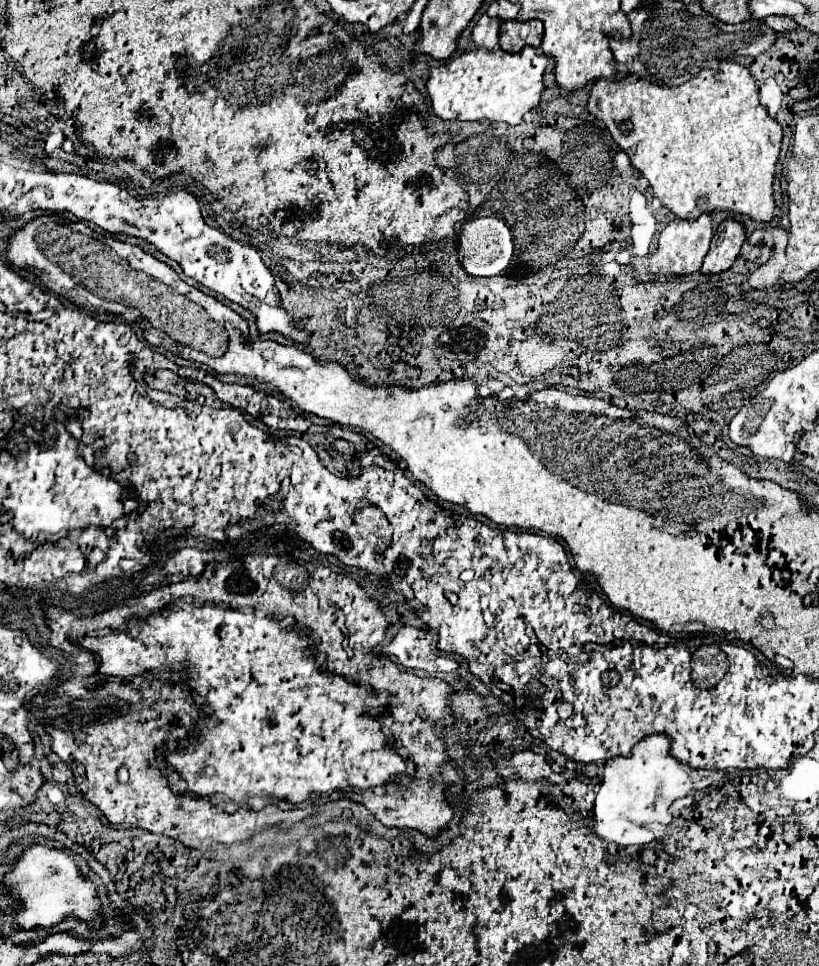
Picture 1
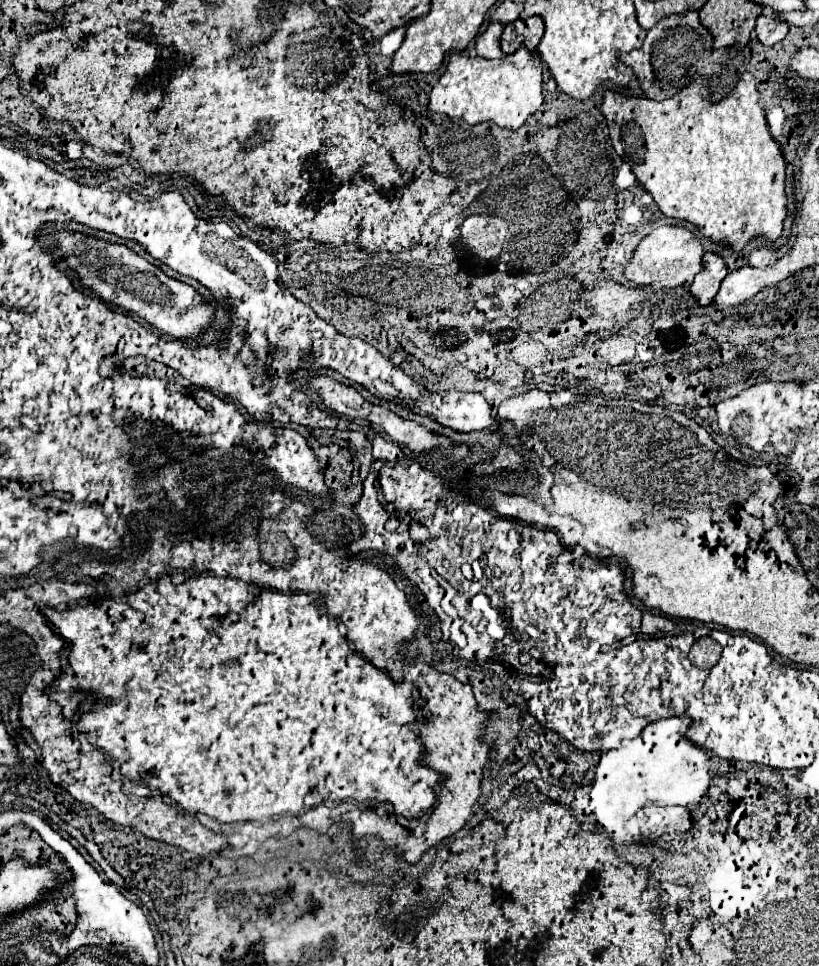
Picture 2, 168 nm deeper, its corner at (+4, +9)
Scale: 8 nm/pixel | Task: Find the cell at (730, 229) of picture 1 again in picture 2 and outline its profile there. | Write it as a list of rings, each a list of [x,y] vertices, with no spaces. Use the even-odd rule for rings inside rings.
[[[706,252],[702,258],[702,270],[696,274],[690,290],[698,298],[702,306],[710,304],[726,276],[726,264],[724,258],[718,252]]]

